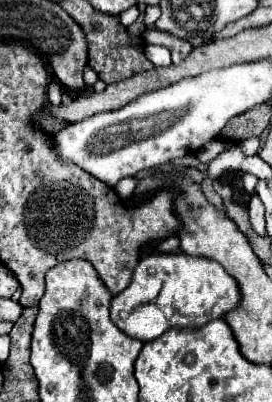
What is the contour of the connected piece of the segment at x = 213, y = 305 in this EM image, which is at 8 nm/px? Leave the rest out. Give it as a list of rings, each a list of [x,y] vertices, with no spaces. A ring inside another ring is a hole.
[[[183,252],[149,254],[139,260],[133,272],[133,280],[127,286],[127,290],[123,290],[119,296],[111,300],[111,320],[115,322],[117,328],[121,328],[131,338],[151,342],[169,328],[195,330],[209,324],[211,320],[225,318],[225,314],[235,310],[239,302],[241,302],[241,294],[239,294],[237,282],[215,260],[197,258]],[[155,300],[159,306],[171,304],[175,310],[175,316],[173,318],[165,318],[165,316],[163,318],[121,318],[123,312],[131,312],[139,304],[149,304]]]

